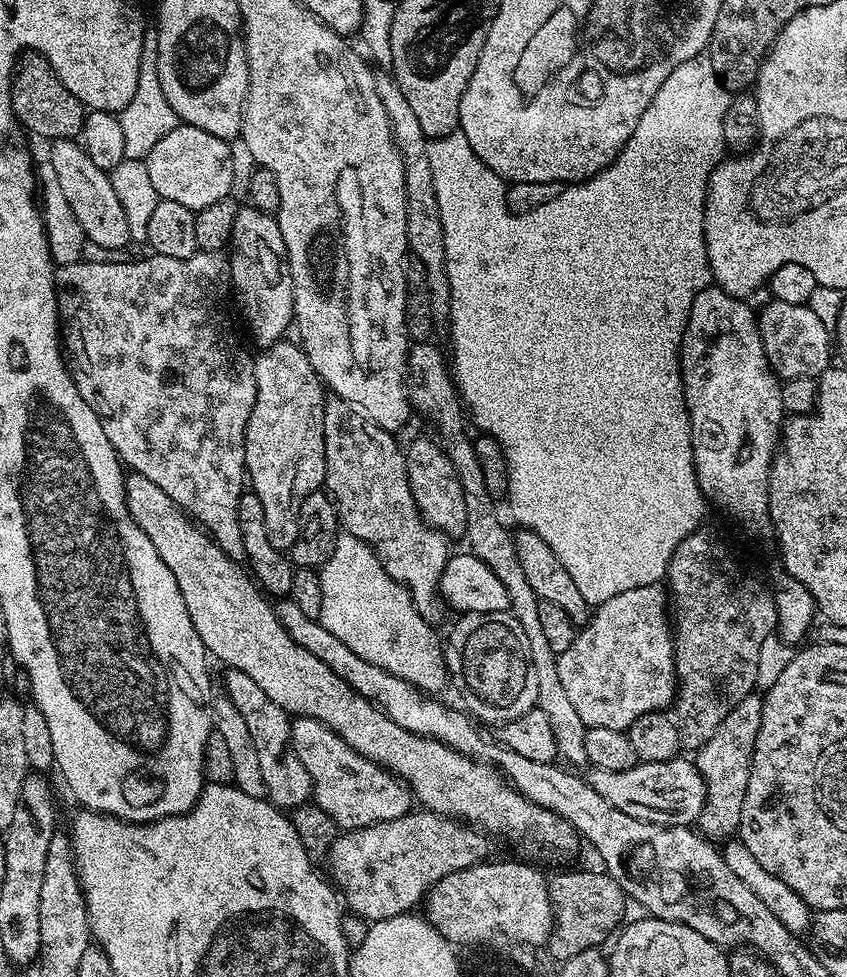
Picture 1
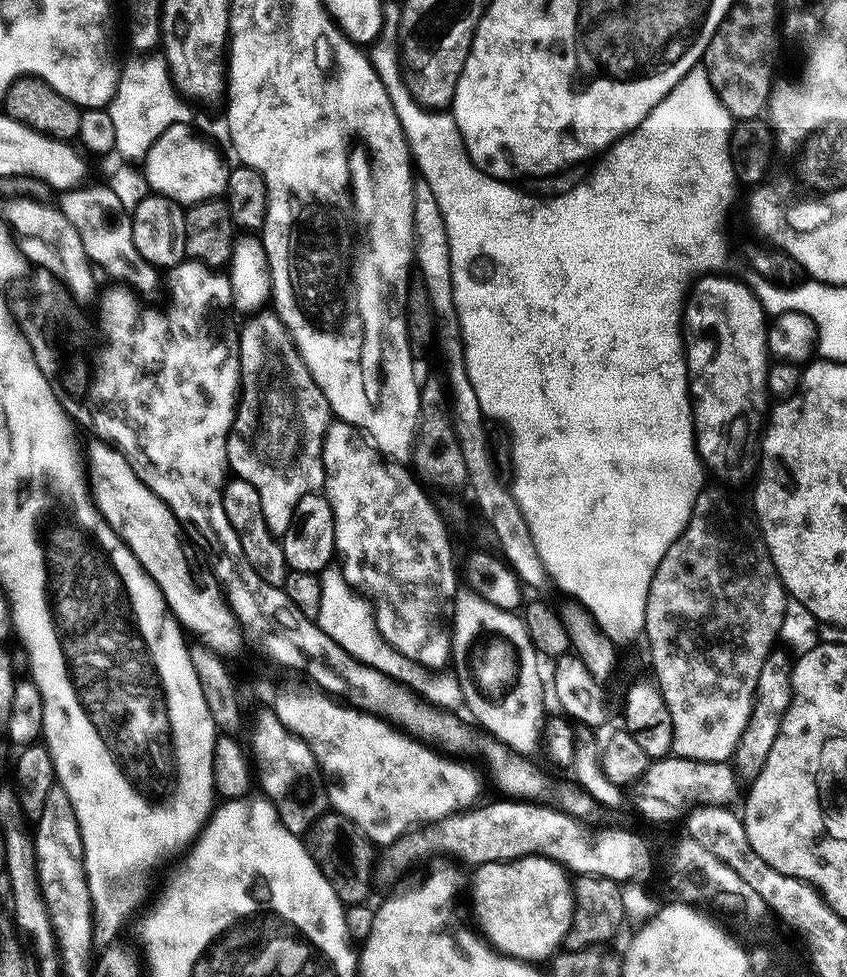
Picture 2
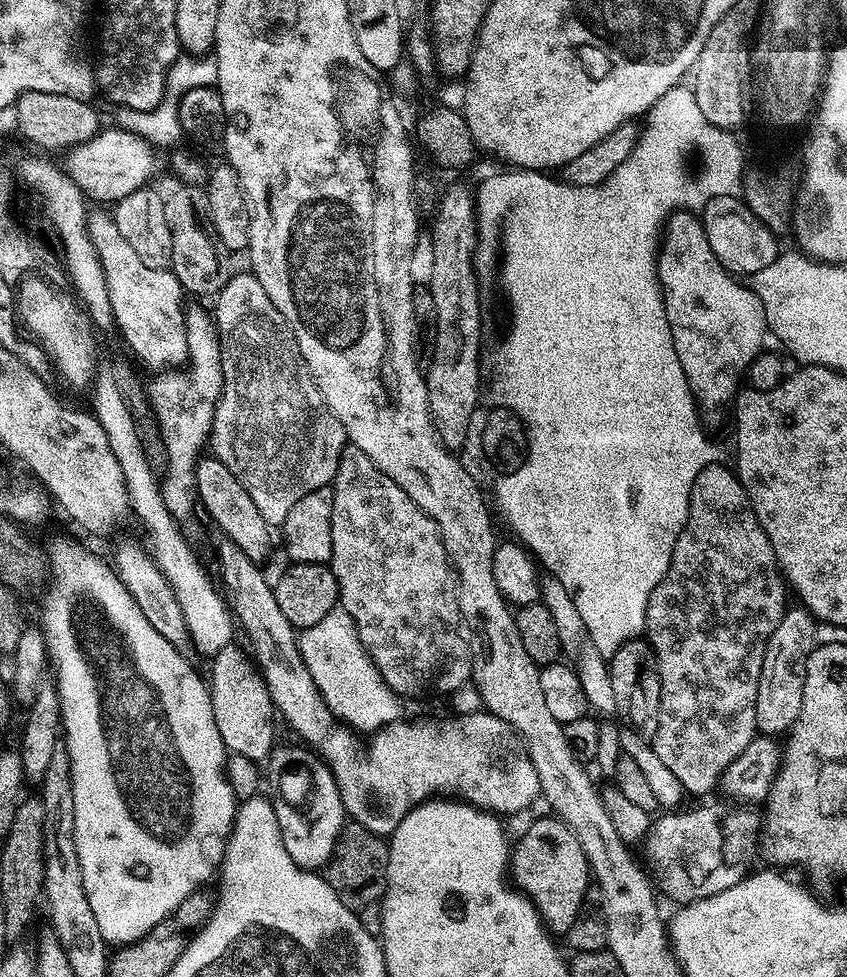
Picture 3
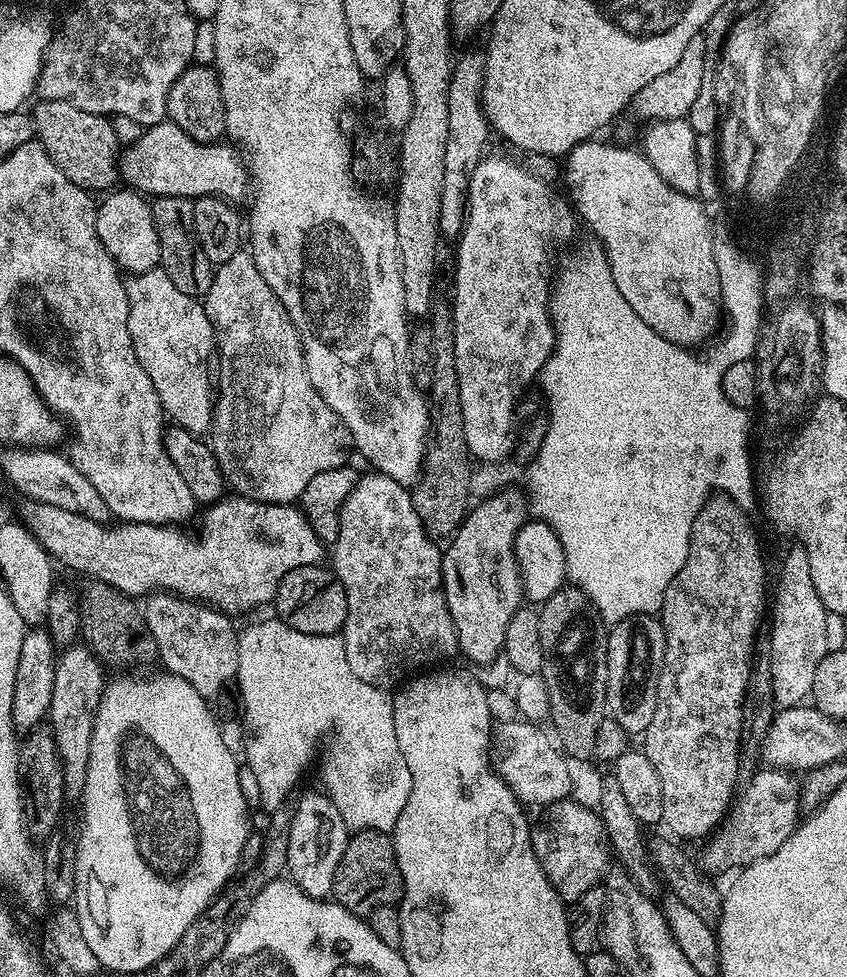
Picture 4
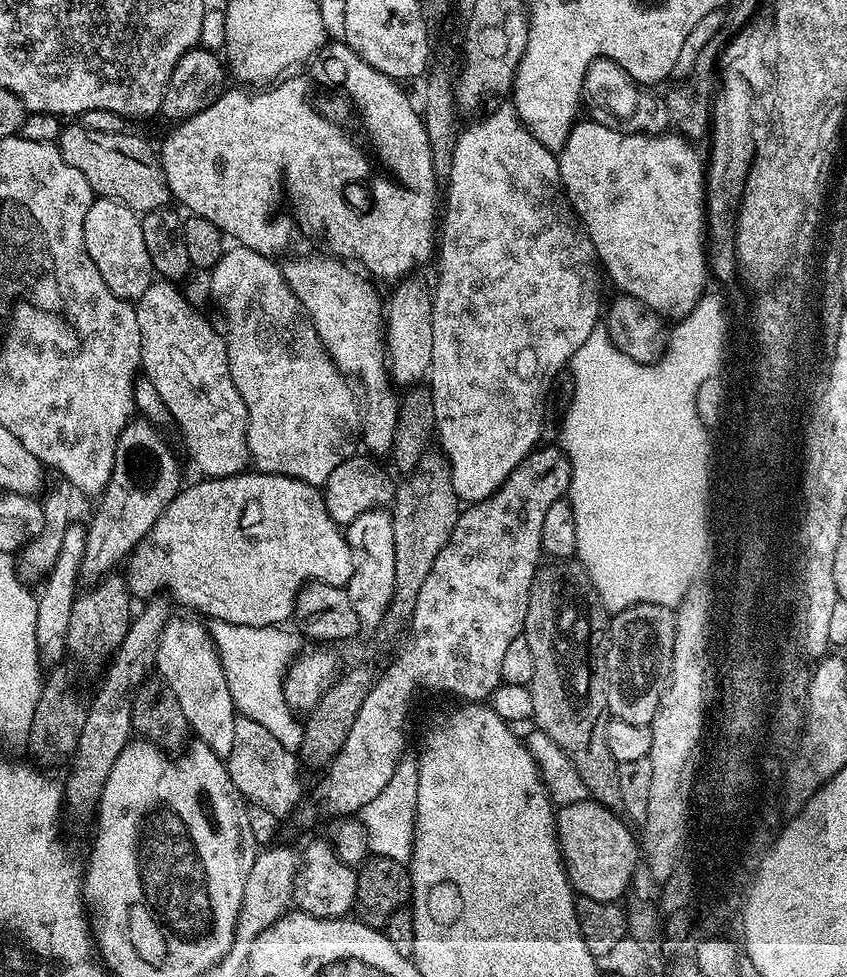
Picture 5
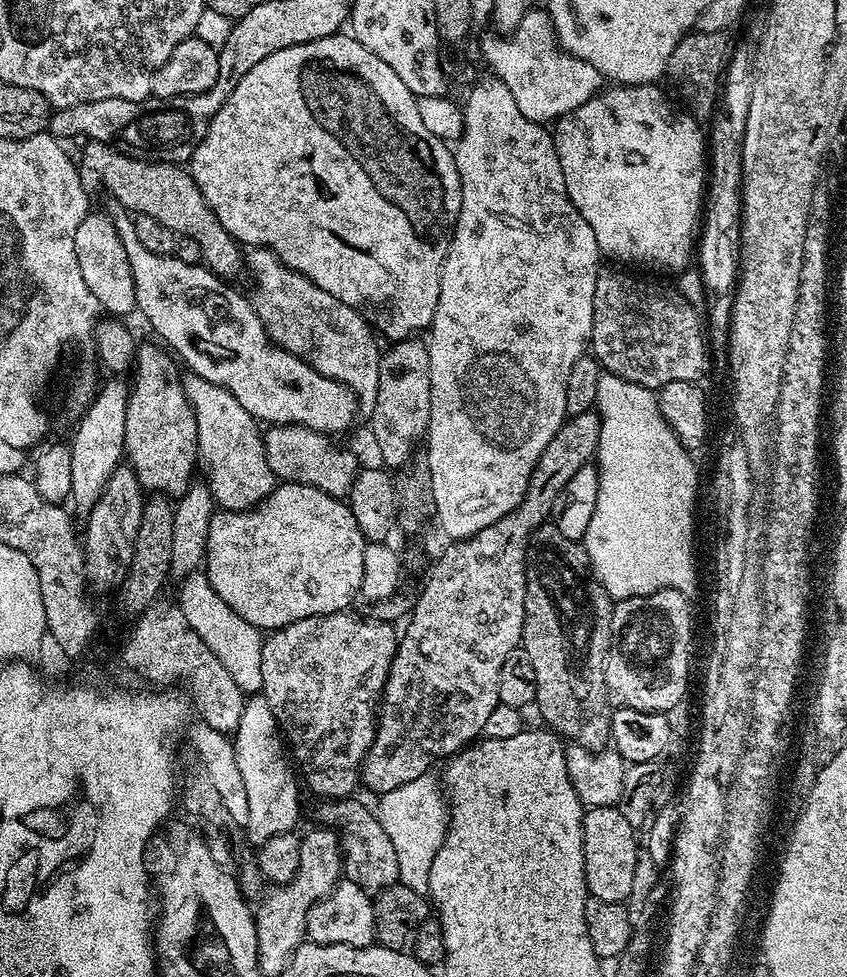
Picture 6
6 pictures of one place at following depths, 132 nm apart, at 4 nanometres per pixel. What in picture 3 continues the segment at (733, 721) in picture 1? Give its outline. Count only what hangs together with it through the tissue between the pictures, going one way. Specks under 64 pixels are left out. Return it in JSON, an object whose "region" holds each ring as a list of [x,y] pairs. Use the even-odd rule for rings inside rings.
{"region":[[[803,606],[785,607],[774,634],[766,642],[766,654],[762,658],[762,674],[758,674],[758,702],[756,703],[757,733],[777,737],[796,725],[802,710],[802,686],[806,686],[806,658],[816,649],[815,616]]]}

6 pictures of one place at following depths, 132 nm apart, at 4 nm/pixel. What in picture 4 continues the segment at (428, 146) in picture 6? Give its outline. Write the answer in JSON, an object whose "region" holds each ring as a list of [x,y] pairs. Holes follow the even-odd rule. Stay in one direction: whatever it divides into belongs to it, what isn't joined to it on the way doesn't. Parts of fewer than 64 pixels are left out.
{"region":[[[171,122],[162,124],[153,124],[145,127],[144,132],[128,149],[123,149],[122,155],[118,160],[118,172],[129,189],[135,190],[141,194],[147,194],[149,197],[157,196],[186,196],[197,198],[200,196],[216,196],[229,202],[239,202],[244,196],[247,197],[250,192],[250,177],[247,167],[242,159],[241,153],[237,151],[231,143],[217,142],[214,144],[203,144],[190,134],[178,130]]]}

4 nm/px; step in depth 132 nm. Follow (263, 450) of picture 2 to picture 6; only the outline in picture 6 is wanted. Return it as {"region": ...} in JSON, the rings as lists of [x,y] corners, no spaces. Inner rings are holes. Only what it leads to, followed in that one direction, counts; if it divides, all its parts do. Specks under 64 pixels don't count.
{"region":[[[249,247],[243,257],[247,275],[252,275],[252,284],[256,287],[250,292],[250,303],[264,324],[268,339],[276,347],[285,348],[290,354],[303,358],[311,368],[318,370],[318,374],[351,388],[359,411],[364,414],[372,413],[378,398],[378,370],[382,348],[381,345],[376,345],[377,337],[368,321],[346,302],[338,302],[334,294],[326,294],[322,286],[314,286],[310,278],[287,268],[268,248]]]}

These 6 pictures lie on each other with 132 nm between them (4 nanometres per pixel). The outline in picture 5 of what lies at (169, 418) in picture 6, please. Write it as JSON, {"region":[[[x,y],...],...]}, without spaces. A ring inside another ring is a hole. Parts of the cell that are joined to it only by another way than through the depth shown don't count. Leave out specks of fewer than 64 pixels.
{"region":[[[133,418],[128,421],[128,424],[122,430],[122,434],[118,438],[118,442],[116,443],[116,453],[114,454],[114,470],[110,474],[110,482],[104,488],[102,495],[99,497],[98,503],[99,506],[96,512],[93,514],[90,522],[87,523],[87,536],[86,536],[86,547],[85,553],[82,556],[82,562],[79,566],[79,574],[77,579],[86,586],[91,586],[96,584],[97,581],[103,579],[105,576],[113,573],[117,568],[115,568],[119,563],[120,565],[130,556],[133,550],[140,544],[142,538],[153,528],[154,522],[157,521],[157,518],[161,516],[162,510],[166,508],[166,506],[170,506],[170,502],[173,498],[175,498],[178,493],[180,493],[180,489],[182,487],[182,481],[180,481],[180,464],[176,461],[176,456],[172,453],[172,448],[170,445],[164,441],[164,436],[159,427],[155,424],[151,424],[149,420],[145,418]]]}

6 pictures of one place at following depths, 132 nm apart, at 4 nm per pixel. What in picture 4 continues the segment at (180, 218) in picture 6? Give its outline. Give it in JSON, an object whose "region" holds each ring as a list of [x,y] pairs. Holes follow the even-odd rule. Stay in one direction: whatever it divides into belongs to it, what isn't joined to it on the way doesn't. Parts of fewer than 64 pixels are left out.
{"region":[[[40,100],[30,115],[36,127],[36,140],[44,147],[46,154],[79,188],[89,193],[107,193],[118,184],[118,148],[116,152],[116,128],[111,119],[86,110],[78,110],[70,102]]]}

